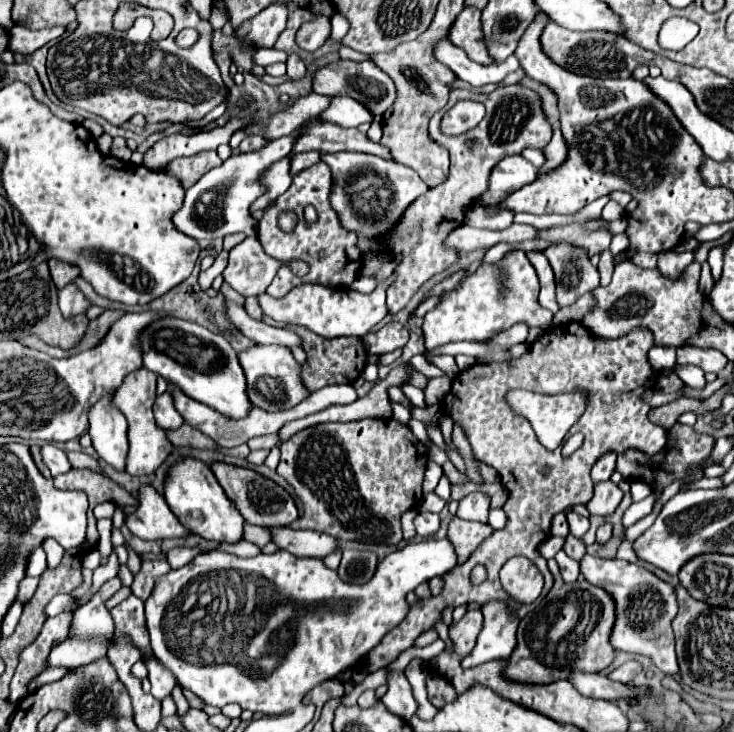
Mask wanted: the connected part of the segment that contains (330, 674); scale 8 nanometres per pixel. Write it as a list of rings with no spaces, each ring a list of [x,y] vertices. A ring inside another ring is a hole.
[[[448,538],[408,544],[388,554],[378,564],[374,578],[362,586],[340,580],[334,570],[324,566],[322,558],[298,558],[284,550],[254,558],[206,552],[156,580],[144,604],[152,652],[176,676],[182,688],[200,696],[208,706],[222,708],[234,702],[242,710],[278,716],[294,710],[314,686],[336,678],[340,670],[354,668],[366,658],[380,638],[404,620],[408,612],[406,594],[424,580],[450,572],[454,566],[456,552]]]

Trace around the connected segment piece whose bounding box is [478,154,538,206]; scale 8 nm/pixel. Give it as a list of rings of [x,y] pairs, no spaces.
[[[514,154],[508,158],[502,158],[490,174],[488,190],[478,198],[480,204],[500,204],[512,190],[520,190],[520,186],[526,186],[536,180],[538,168],[534,168],[528,160]]]

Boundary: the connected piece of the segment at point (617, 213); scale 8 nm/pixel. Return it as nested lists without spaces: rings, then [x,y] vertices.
[[[610,200],[610,202],[604,206],[604,210],[602,210],[602,218],[604,218],[604,220],[618,220],[618,218],[622,218],[622,216],[624,216],[624,210],[622,210],[620,204],[614,202],[614,200]]]

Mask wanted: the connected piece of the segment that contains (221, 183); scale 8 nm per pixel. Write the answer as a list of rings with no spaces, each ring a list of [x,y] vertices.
[[[294,132],[270,142],[266,148],[258,152],[230,156],[226,162],[222,162],[222,166],[204,174],[192,188],[186,190],[182,208],[172,218],[176,230],[188,234],[194,240],[216,240],[236,232],[252,236],[256,232],[256,220],[250,216],[250,206],[260,194],[264,194],[264,186],[260,186],[260,174],[272,162],[288,156],[292,152],[296,138],[298,134]]]

